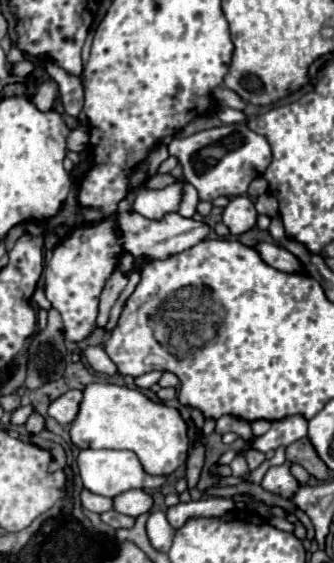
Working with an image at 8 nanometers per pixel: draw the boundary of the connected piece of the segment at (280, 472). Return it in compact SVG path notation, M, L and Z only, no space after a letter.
M283 463L283 465L277 465L277 467L271 467L263 481L261 481L261 487L269 493L275 493L275 495L281 495L285 499L291 499L297 489L299 489L299 483L297 479L291 475L289 471L289 463Z

